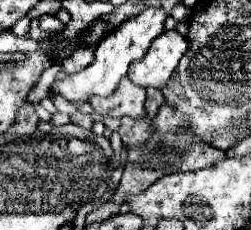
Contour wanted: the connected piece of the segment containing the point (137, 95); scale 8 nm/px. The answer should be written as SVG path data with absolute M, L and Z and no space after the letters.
M122 77L118 83L118 89L110 97L90 97L90 105L98 115L110 115L110 117L132 117L140 119L144 117L144 99L146 99L146 89L134 85L128 77Z

